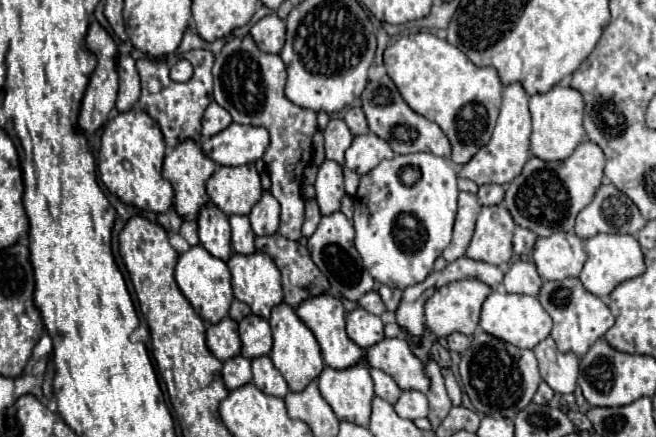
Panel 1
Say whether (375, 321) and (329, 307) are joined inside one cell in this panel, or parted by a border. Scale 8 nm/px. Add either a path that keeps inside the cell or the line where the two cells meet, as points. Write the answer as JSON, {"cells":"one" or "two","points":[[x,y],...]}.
{"cells":"two","points":[[346,313],[347,336],[353,342],[355,342],[357,346],[360,346],[364,351]]}

